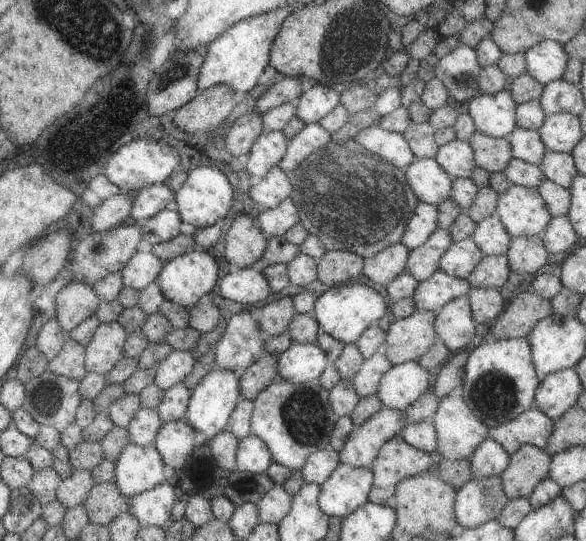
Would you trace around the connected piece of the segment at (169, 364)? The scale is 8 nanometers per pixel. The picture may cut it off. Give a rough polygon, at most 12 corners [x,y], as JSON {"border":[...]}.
{"border":[[172,350],[154,367],[162,391],[180,383],[193,368],[188,350]]}

